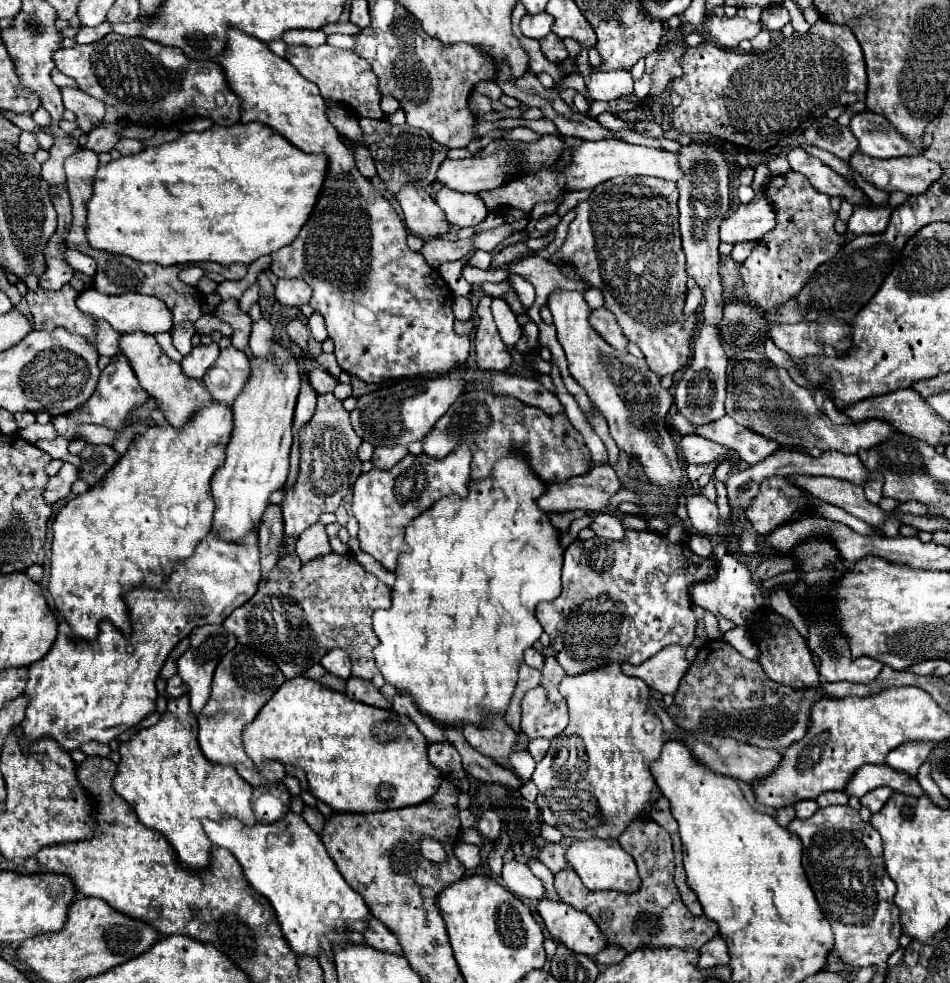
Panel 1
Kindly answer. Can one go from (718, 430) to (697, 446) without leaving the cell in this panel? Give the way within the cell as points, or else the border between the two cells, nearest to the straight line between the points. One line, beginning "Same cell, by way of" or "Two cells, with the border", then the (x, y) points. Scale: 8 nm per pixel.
Two cells, with the border (677, 435), (700, 435), (705, 439), (709, 439), (709, 441), (714, 441), (719, 445), (723, 445), (723, 447), (729, 448), (732, 452), (736, 452)

